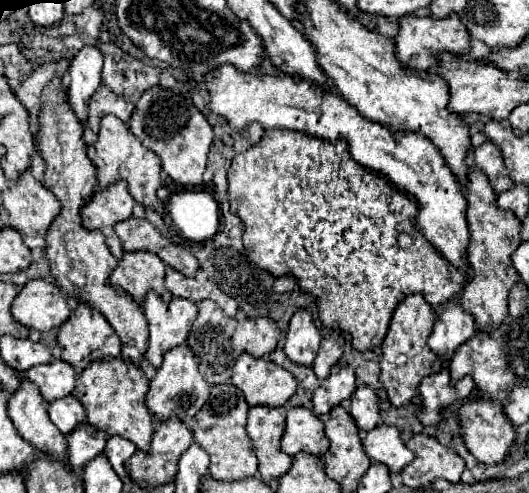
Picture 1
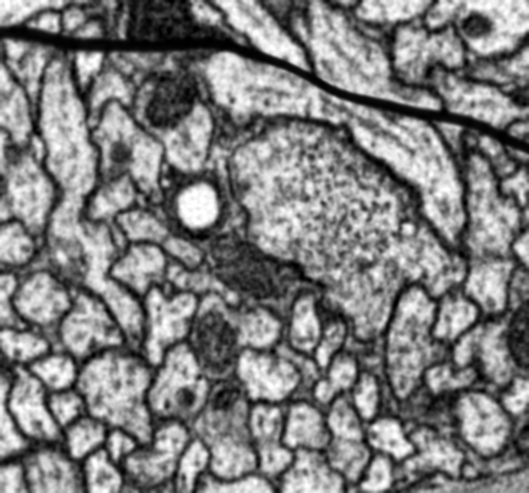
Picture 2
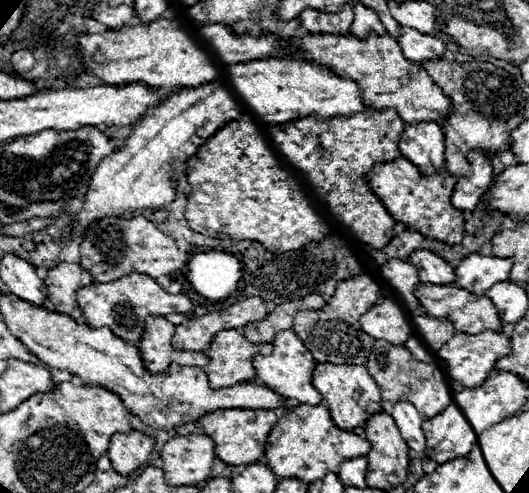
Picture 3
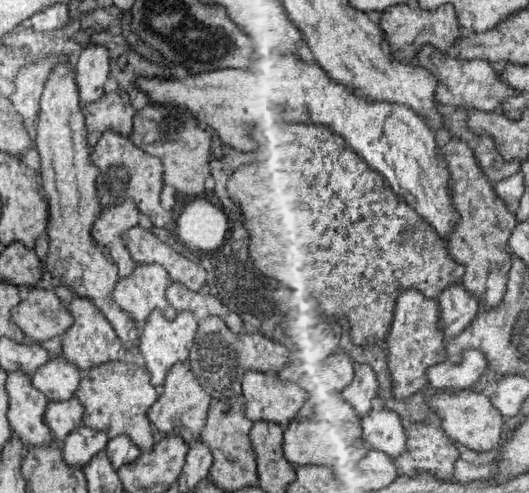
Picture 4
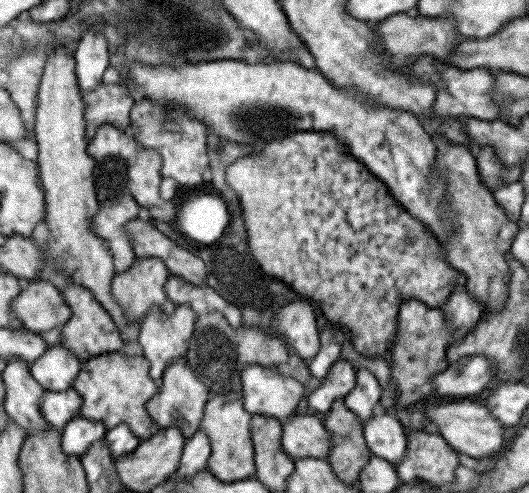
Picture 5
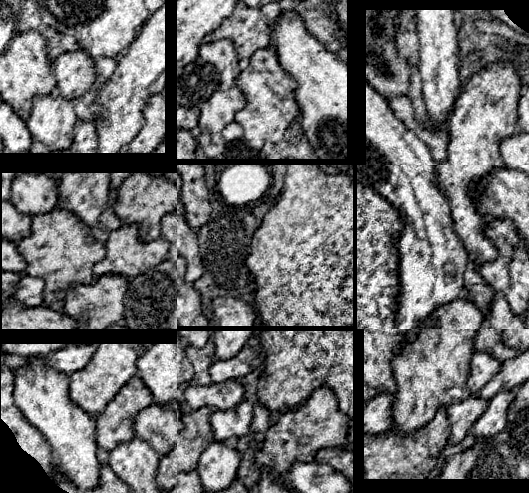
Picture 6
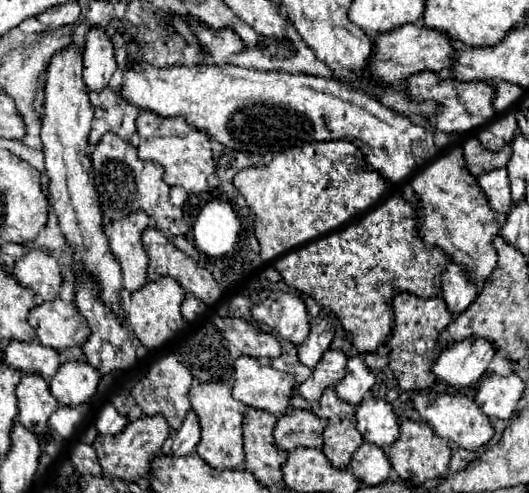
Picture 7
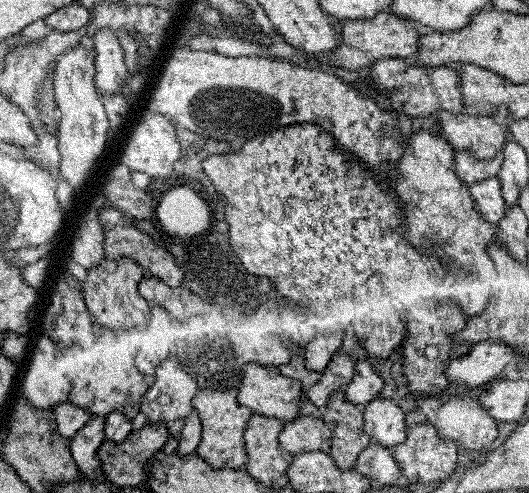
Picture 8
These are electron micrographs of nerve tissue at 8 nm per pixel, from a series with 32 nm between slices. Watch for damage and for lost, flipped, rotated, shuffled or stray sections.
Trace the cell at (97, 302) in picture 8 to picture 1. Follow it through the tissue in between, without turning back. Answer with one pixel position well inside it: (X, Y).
(138, 272)

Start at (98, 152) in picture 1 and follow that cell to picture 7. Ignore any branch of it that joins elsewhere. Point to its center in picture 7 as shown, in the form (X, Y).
(125, 183)

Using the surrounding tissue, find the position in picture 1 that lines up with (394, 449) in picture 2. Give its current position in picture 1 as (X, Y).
(393, 456)

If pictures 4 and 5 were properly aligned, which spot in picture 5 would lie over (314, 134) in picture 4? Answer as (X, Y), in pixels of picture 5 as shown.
(316, 142)

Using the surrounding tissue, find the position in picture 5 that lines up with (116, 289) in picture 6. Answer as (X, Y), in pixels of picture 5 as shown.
(182, 376)

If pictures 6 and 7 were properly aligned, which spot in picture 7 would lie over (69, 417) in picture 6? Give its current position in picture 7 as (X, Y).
(226, 485)

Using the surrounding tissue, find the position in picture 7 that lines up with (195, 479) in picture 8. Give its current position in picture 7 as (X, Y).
(194, 478)

